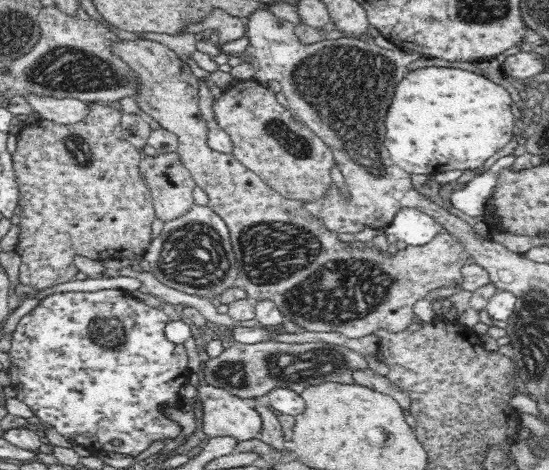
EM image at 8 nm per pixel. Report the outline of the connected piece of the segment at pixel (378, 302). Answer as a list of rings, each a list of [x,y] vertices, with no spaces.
[[[137,39],[137,41],[131,42],[127,40],[122,40],[121,43],[116,43],[112,45],[112,50],[114,54],[117,54],[122,58],[124,62],[127,62],[131,69],[138,74],[140,78],[140,86],[137,87],[137,104],[143,111],[143,114],[147,114],[155,121],[157,121],[161,127],[165,128],[169,132],[176,134],[178,136],[178,147],[176,152],[179,153],[181,162],[186,166],[187,171],[191,174],[191,177],[195,180],[195,183],[203,189],[203,192],[207,194],[209,198],[208,207],[223,219],[223,222],[228,226],[228,231],[230,232],[230,242],[234,250],[234,255],[238,266],[238,277],[236,278],[235,286],[237,288],[242,288],[246,292],[247,298],[257,302],[259,300],[272,300],[281,313],[283,317],[291,323],[300,326],[302,330],[310,330],[311,332],[341,332],[349,338],[363,338],[370,334],[375,335],[375,330],[388,330],[389,332],[403,332],[414,322],[413,304],[417,300],[423,300],[423,298],[429,298],[429,292],[433,290],[439,290],[439,288],[445,288],[457,285],[461,282],[461,268],[468,263],[469,255],[463,249],[463,245],[447,233],[439,233],[431,242],[424,244],[423,246],[411,246],[407,245],[404,250],[398,250],[396,254],[391,255],[389,251],[381,252],[376,247],[373,246],[371,242],[363,248],[352,248],[347,242],[339,240],[338,232],[329,230],[329,227],[317,219],[313,213],[309,213],[305,209],[305,205],[301,203],[300,200],[285,198],[282,194],[279,194],[275,189],[266,186],[265,182],[261,181],[261,178],[257,177],[251,170],[248,170],[241,161],[235,158],[235,155],[230,153],[217,152],[207,144],[207,132],[209,132],[210,123],[207,123],[201,112],[199,110],[199,86],[200,82],[192,74],[192,70],[187,63],[183,63],[181,58],[177,57],[177,54],[173,50],[169,49],[163,44],[154,42],[149,39]]]

